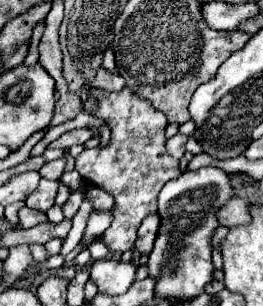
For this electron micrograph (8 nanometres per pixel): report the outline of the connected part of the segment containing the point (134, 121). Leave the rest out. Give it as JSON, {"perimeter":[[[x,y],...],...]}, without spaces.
{"perimeter":[[[129,88],[121,92],[93,90],[99,106],[93,116],[103,118],[111,128],[111,142],[105,148],[83,150],[75,158],[75,170],[83,180],[107,190],[115,198],[113,222],[101,236],[105,246],[113,252],[133,250],[137,228],[143,218],[157,212],[157,194],[165,182],[181,176],[179,160],[165,152],[165,126],[167,118],[155,110],[147,100],[135,96]]]}

